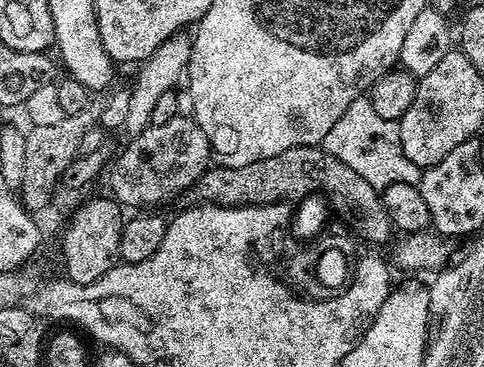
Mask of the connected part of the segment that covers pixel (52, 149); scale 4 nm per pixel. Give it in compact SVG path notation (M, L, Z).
M97 102L90 103L77 116L64 116L55 126L32 126L25 132L25 145L27 146L26 166L23 170L23 182L19 189L19 200L26 209L45 208L53 191L59 188L62 172L71 166L71 162L79 154L79 138L88 127L96 125L100 118L102 105Z

